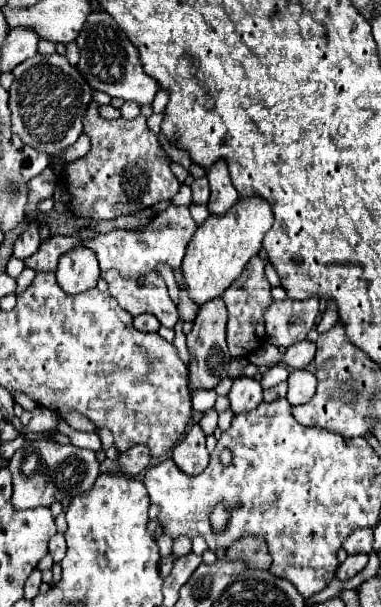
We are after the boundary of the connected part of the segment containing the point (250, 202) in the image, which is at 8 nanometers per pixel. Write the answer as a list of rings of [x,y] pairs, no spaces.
[[[261,197],[239,199],[235,207],[231,207],[225,215],[209,215],[209,219],[197,229],[193,239],[187,245],[187,253],[183,257],[181,273],[183,287],[189,293],[189,299],[201,307],[203,303],[217,299],[225,293],[225,289],[241,275],[247,261],[261,251],[263,235],[273,225],[271,205]]]

